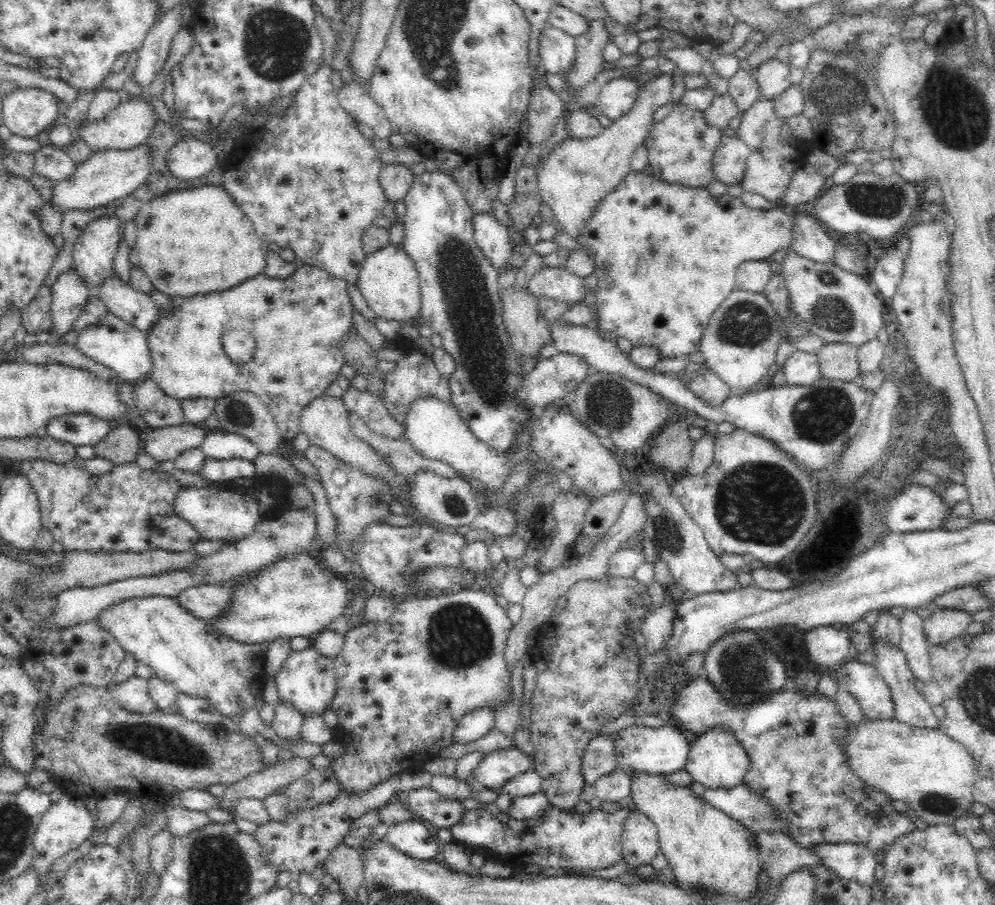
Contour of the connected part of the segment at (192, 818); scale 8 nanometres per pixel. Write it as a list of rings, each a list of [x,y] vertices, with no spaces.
[[[165,806],[166,829],[174,836],[184,836],[213,822],[206,811],[188,810],[184,806]]]

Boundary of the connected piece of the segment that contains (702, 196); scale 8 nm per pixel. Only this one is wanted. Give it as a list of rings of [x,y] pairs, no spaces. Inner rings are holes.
[[[631,171],[628,176],[626,176],[626,179],[614,190],[614,192],[610,192],[610,194],[606,194],[604,196],[604,200],[602,200],[602,204],[596,208],[596,212],[592,212],[592,218],[588,220],[588,224],[584,226],[584,230],[581,233],[581,238],[576,239],[576,241],[583,245],[584,248],[582,251],[587,252],[592,259],[594,259],[594,276],[597,278],[597,288],[596,288],[596,300],[595,304],[593,306],[593,310],[596,310],[594,312],[594,318],[596,320],[593,323],[593,327],[598,327],[601,330],[604,331],[610,331],[614,332],[615,338],[626,338],[626,340],[630,340],[633,347],[637,346],[653,346],[654,348],[658,349],[658,352],[660,353],[661,358],[676,358],[676,356],[690,356],[690,354],[694,354],[695,352],[700,352],[700,342],[702,340],[702,337],[704,336],[704,331],[706,330],[708,320],[710,320],[710,317],[712,314],[714,314],[714,311],[722,304],[723,300],[726,300],[728,298],[728,295],[735,289],[735,272],[736,269],[742,264],[742,262],[746,262],[746,260],[766,260],[770,255],[774,254],[774,252],[780,252],[780,250],[785,251],[788,250],[788,248],[791,248],[792,246],[792,228],[793,227],[793,218],[792,218],[792,211],[780,207],[774,207],[769,208],[768,210],[764,209],[755,209],[755,208],[748,208],[739,198],[736,198],[734,196],[730,196],[728,193],[722,194],[722,196],[712,196],[705,188],[699,187],[699,188],[687,188],[680,184],[673,184],[665,182],[664,180],[660,180],[657,177],[654,177],[653,175],[646,176],[646,174],[643,174],[643,172],[634,172]]]

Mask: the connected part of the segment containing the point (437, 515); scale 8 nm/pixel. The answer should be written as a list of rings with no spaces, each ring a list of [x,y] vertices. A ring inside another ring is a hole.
[[[420,470],[407,478],[408,497],[418,514],[443,526],[461,527],[471,522],[480,514],[481,500],[472,491],[472,486],[462,477],[446,478],[435,472]]]

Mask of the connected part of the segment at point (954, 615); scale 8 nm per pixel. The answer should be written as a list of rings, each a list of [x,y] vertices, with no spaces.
[[[928,604],[930,616],[923,621],[923,630],[929,645],[942,645],[967,632],[973,619],[962,610],[944,609]]]

